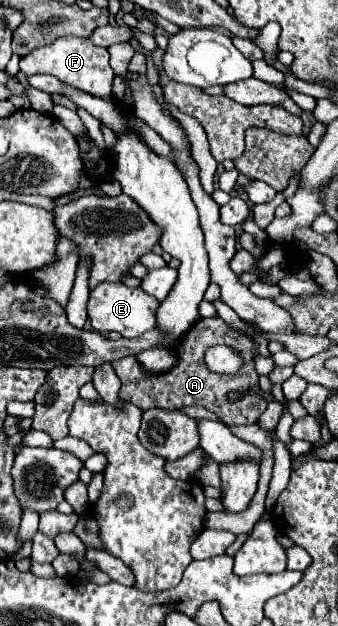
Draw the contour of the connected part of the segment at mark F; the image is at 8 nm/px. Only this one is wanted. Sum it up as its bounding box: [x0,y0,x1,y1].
[19,36,115,98]

